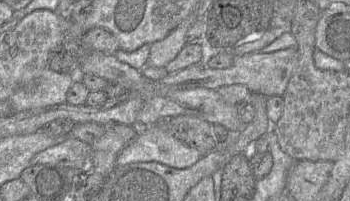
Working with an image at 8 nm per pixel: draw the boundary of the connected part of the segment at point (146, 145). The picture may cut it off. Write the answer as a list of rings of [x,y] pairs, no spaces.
[[[160,124],[138,127],[138,133],[132,142],[117,156],[116,168],[131,163],[158,162],[176,169],[186,169],[194,165],[203,155],[196,149],[189,148],[171,134],[163,130]]]

